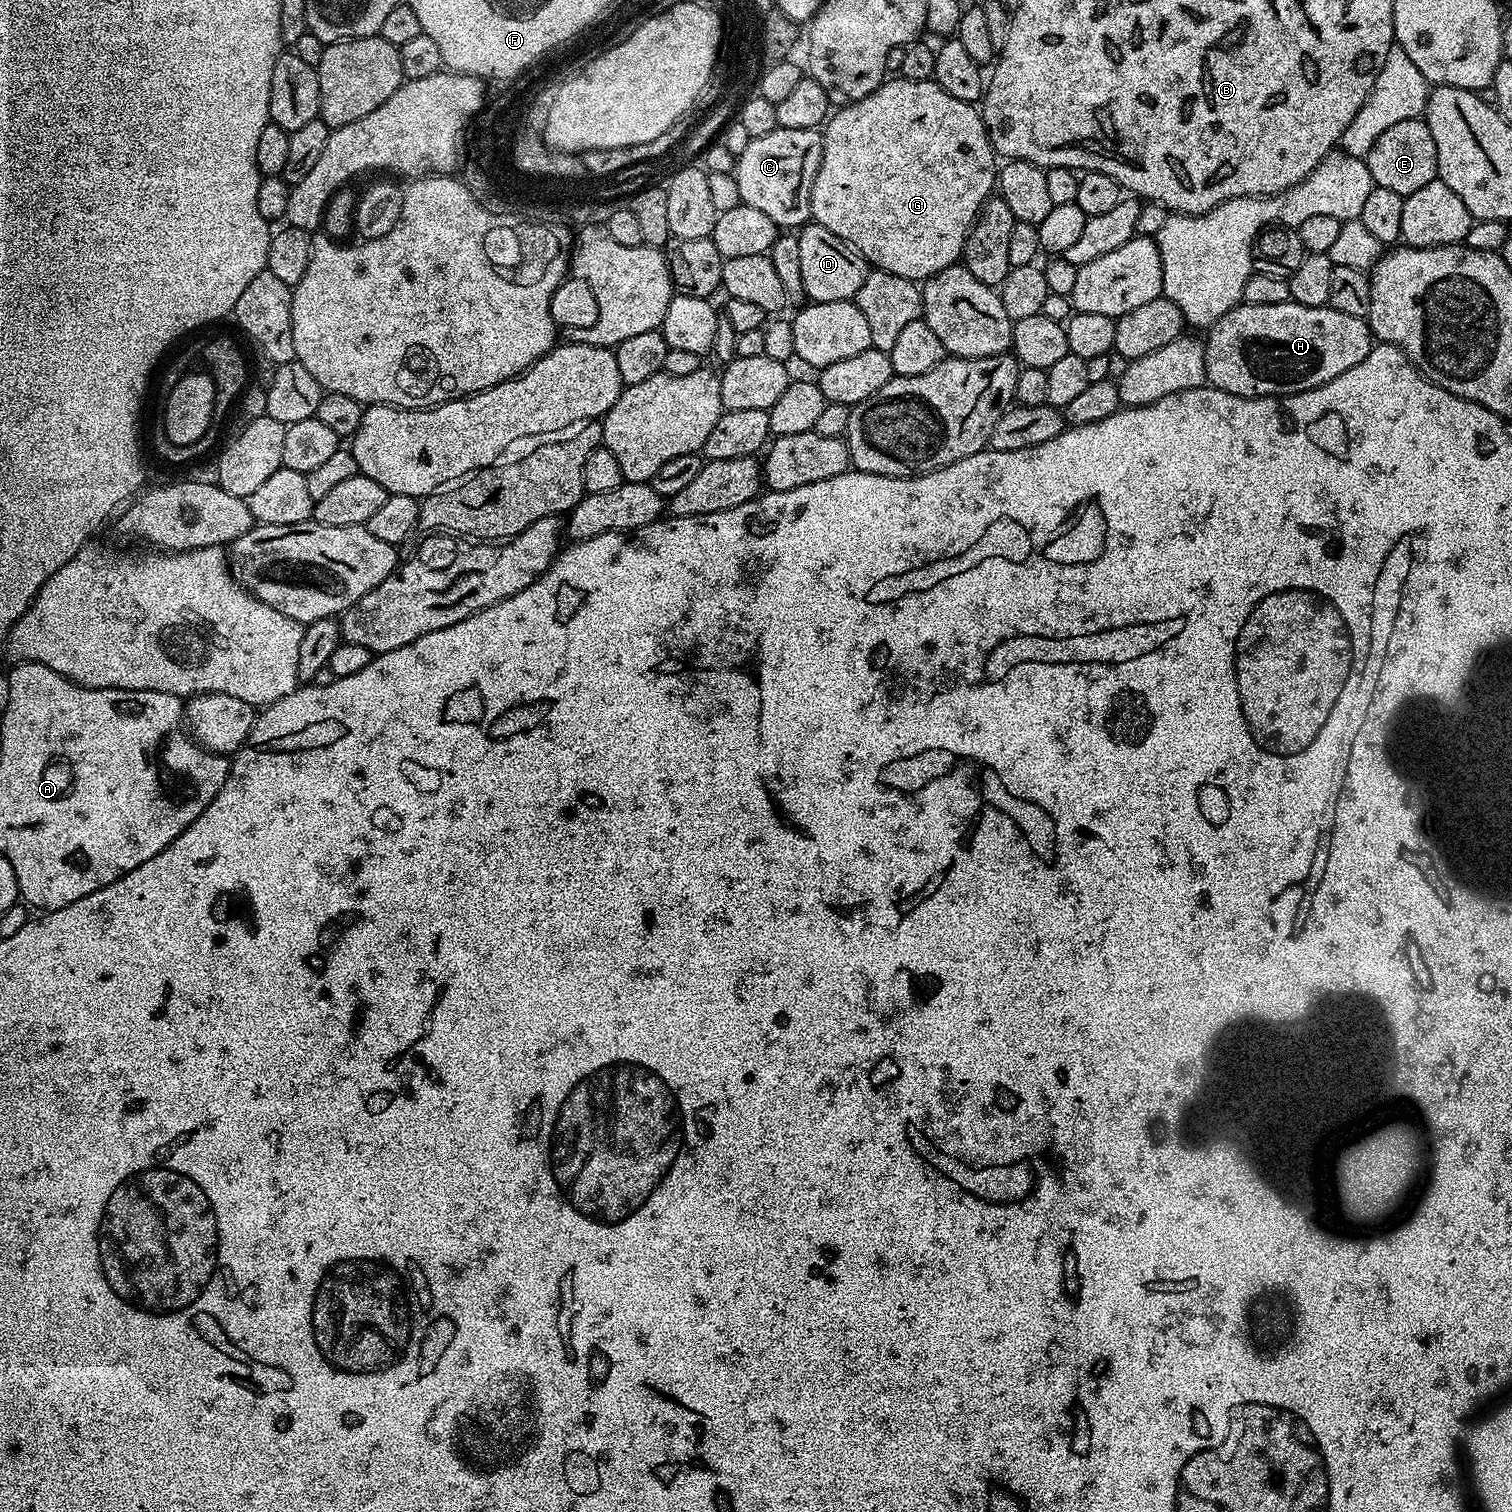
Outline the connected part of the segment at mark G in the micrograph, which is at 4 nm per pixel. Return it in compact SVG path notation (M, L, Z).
M888 78L870 94L866 94L866 98L837 107L823 125L822 135L822 162L818 166L818 174L814 174L814 186L810 190L812 220L815 223L826 226L830 234L838 234L838 238L842 238L842 242L846 242L858 254L862 254L873 269L898 274L898 278L923 282L955 265L963 257L964 242L968 239L968 233L971 232L981 208L993 195L998 184L998 157L992 151L992 143L984 125L981 109L975 103L954 98L932 78L926 81Z

